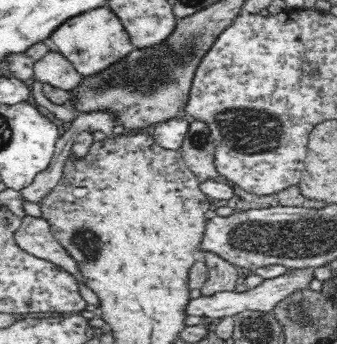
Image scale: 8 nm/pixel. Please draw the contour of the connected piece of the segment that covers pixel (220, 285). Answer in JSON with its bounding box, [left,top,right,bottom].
[200,252,240,297]

